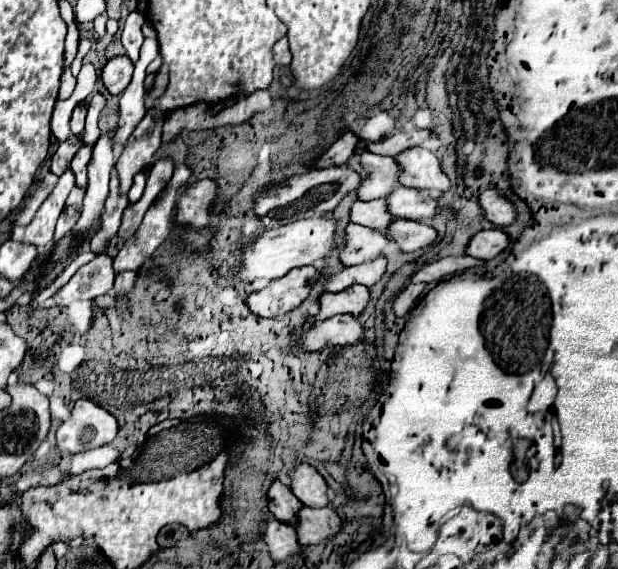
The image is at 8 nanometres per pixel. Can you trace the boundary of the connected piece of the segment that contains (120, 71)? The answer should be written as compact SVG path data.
M128 55L112 57L102 69L102 83L112 95L118 95L128 87L132 79L132 71L134 71L134 63L128 59Z

